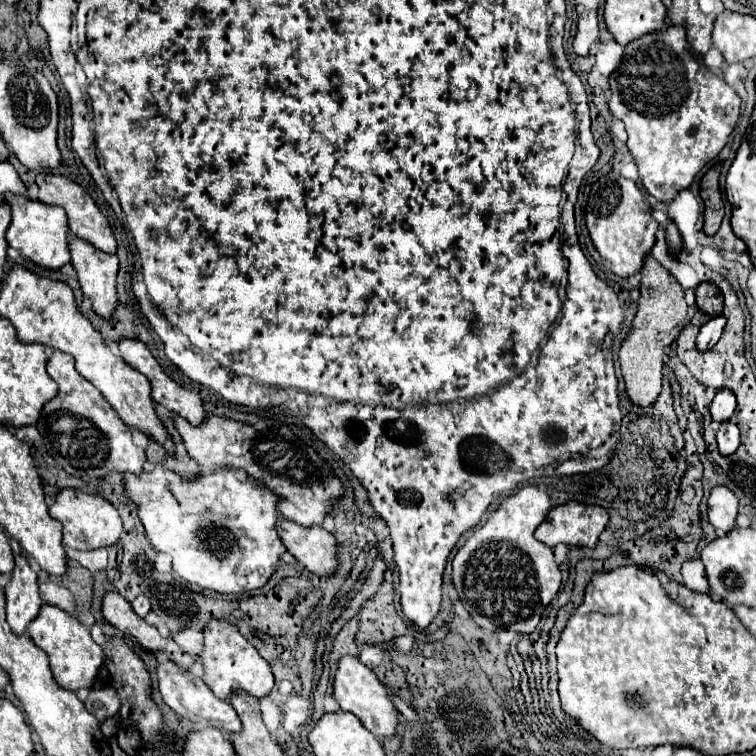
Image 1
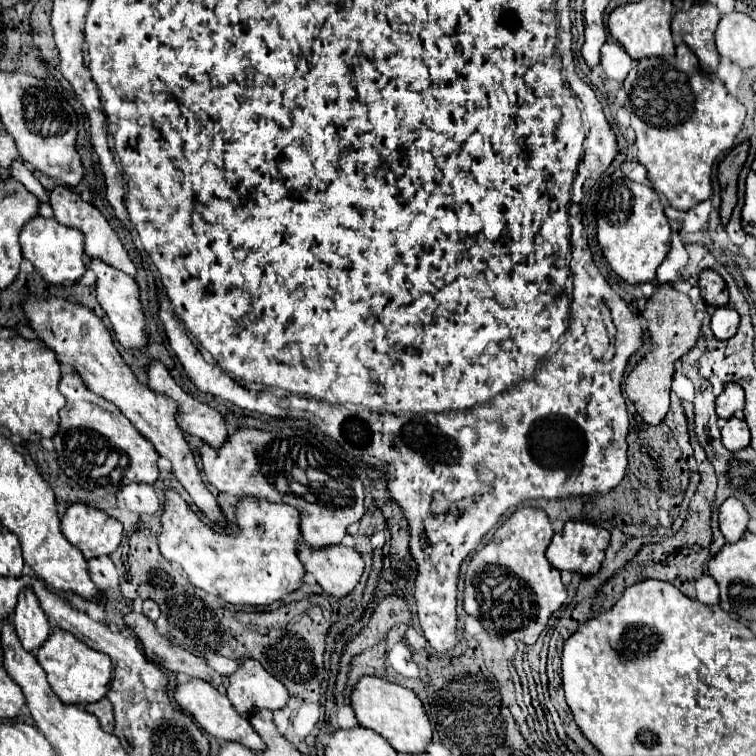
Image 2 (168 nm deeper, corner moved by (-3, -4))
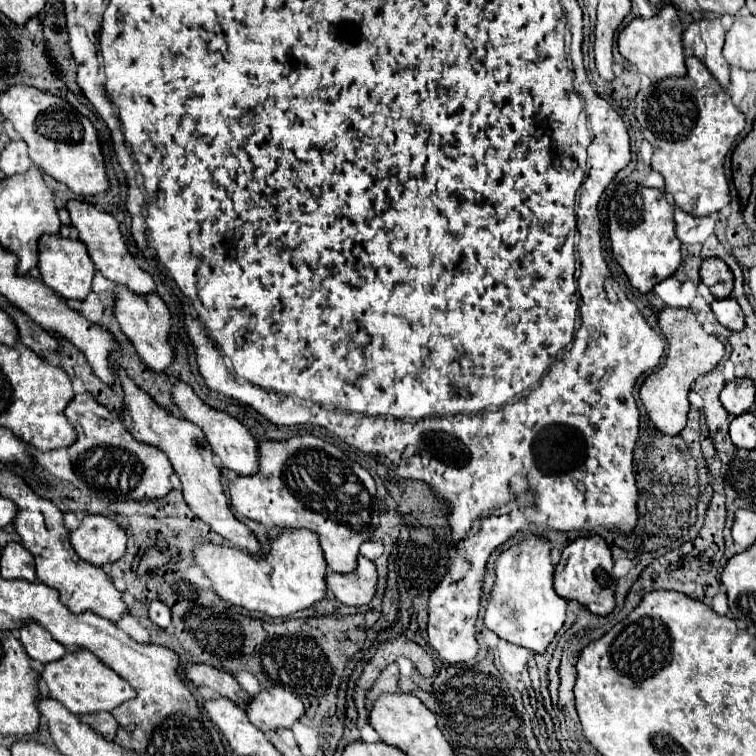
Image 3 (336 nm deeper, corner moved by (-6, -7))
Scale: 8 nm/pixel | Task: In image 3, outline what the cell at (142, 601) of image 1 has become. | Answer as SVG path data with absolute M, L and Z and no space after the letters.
M153 601L151 605L149 605L149 619L153 621L153 623L157 623L159 627L169 627L171 625L171 611L169 611L169 607L165 605L165 603L161 603L161 601Z

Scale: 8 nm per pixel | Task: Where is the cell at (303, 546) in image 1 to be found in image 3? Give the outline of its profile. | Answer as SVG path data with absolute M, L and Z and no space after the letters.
M359 555L357 571L353 575L327 575L327 587L331 593L345 605L357 607L357 605L369 605L377 591L377 569L375 563Z

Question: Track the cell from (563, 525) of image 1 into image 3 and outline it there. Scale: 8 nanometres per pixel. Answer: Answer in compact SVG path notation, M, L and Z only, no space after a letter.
M579 537L573 543L569 543L561 553L561 563L555 569L555 591L563 599L575 599L579 601L587 611L593 615L607 617L615 609L615 589L617 579L611 575L613 559L607 543L599 537Z

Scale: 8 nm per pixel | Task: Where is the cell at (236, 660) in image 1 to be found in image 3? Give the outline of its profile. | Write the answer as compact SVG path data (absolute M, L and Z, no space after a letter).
M267 687L245 707L249 721L263 733L277 729L289 729L295 721L301 719L305 707L301 699L283 687Z

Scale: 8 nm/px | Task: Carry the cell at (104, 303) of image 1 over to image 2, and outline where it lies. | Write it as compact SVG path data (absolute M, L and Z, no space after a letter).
M92 258L88 268L96 274L96 300L102 306L102 310L106 312L114 336L122 346L130 346L130 348L140 348L146 344L146 332L144 332L144 314L142 314L142 306L138 300L138 286L134 282L132 276L104 264L102 260Z

